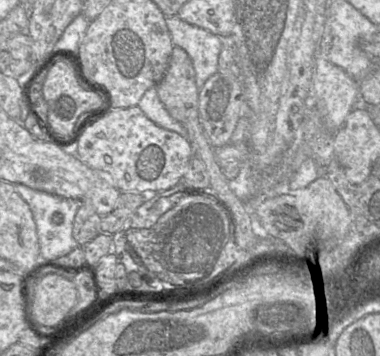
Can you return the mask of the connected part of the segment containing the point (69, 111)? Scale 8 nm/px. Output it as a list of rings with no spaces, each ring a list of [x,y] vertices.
[[[63,60],[57,61],[49,70],[43,85],[43,95],[48,106],[48,119],[51,126],[56,132],[65,136],[75,131],[77,120],[83,112],[102,108],[105,104],[101,96],[82,85],[74,64]]]

